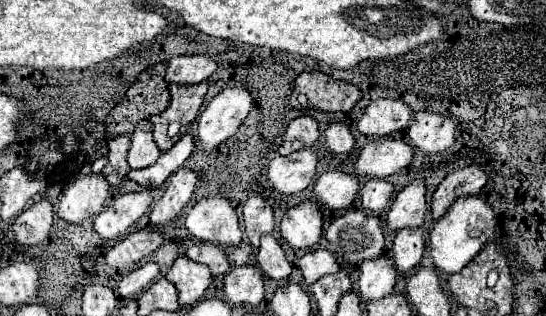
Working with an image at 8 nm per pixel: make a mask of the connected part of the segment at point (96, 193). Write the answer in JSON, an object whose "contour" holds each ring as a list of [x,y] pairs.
{"contour":[[[102,173],[88,175],[72,183],[60,197],[58,217],[68,223],[82,223],[96,217],[110,195],[110,185]]]}

